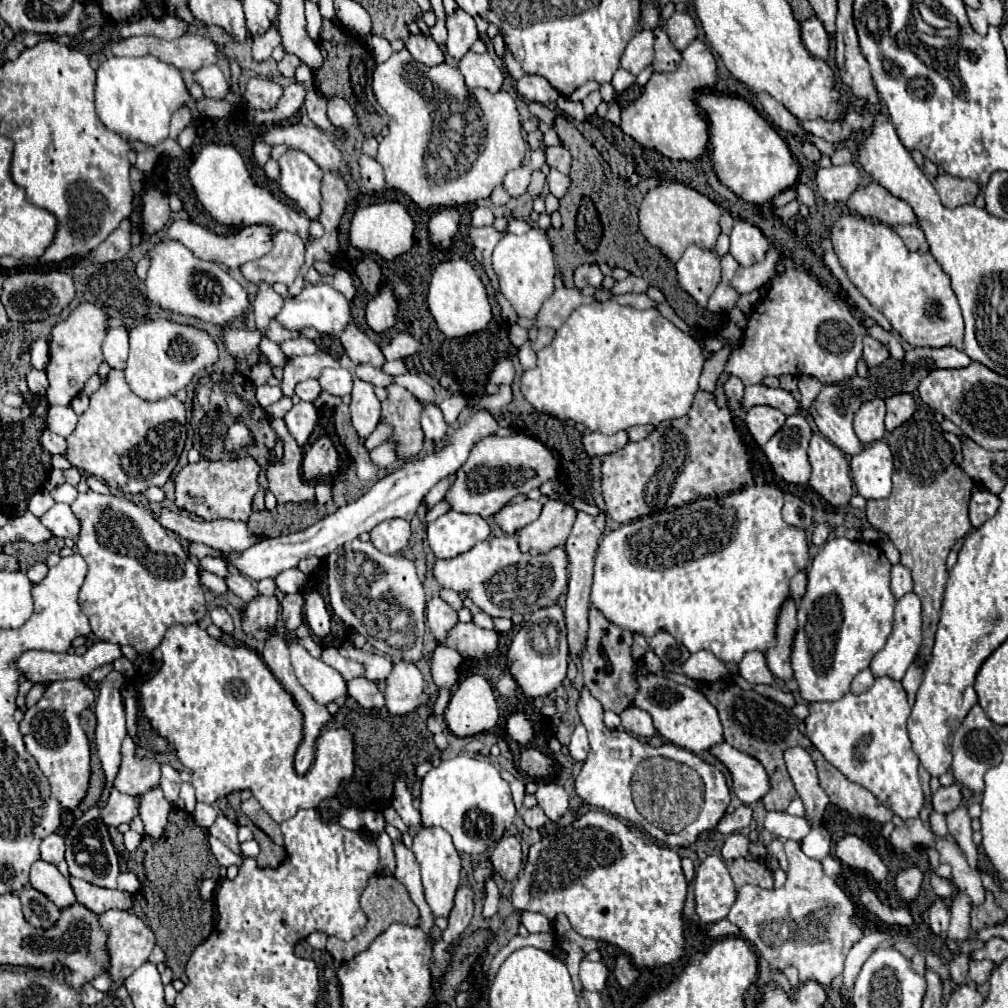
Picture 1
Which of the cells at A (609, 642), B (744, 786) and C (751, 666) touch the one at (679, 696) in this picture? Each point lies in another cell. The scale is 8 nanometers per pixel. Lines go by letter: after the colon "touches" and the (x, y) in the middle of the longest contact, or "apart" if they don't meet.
A: touches (636, 689)
B: touches (717, 744)
C: apart

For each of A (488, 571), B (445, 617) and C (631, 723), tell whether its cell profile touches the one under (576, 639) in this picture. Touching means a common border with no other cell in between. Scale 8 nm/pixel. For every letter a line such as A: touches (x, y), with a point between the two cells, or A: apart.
A: touches (567, 579)
B: apart
C: apart

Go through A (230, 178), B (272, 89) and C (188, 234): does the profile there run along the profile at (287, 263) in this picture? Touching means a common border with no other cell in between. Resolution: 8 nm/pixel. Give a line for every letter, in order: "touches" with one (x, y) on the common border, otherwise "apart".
A: touches (293, 233)
B: apart
C: touches (262, 255)

